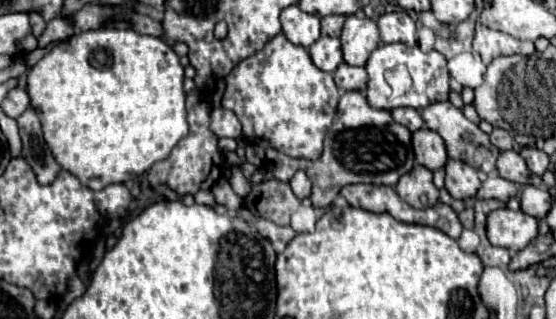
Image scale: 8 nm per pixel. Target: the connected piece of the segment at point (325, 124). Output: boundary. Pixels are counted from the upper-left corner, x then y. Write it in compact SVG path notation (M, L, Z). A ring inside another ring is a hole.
M280 33L230 71L222 107L236 113L250 145L262 145L264 149L268 145L288 157L318 159L338 99L340 93L332 73L318 69L304 47L290 43Z

